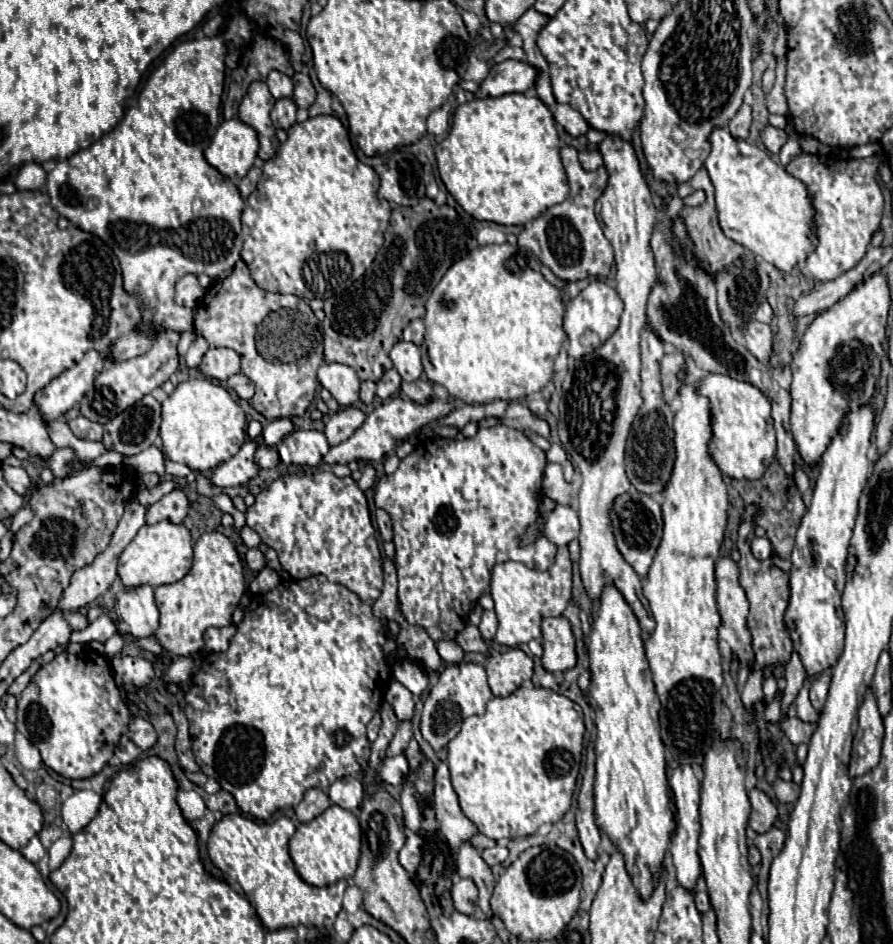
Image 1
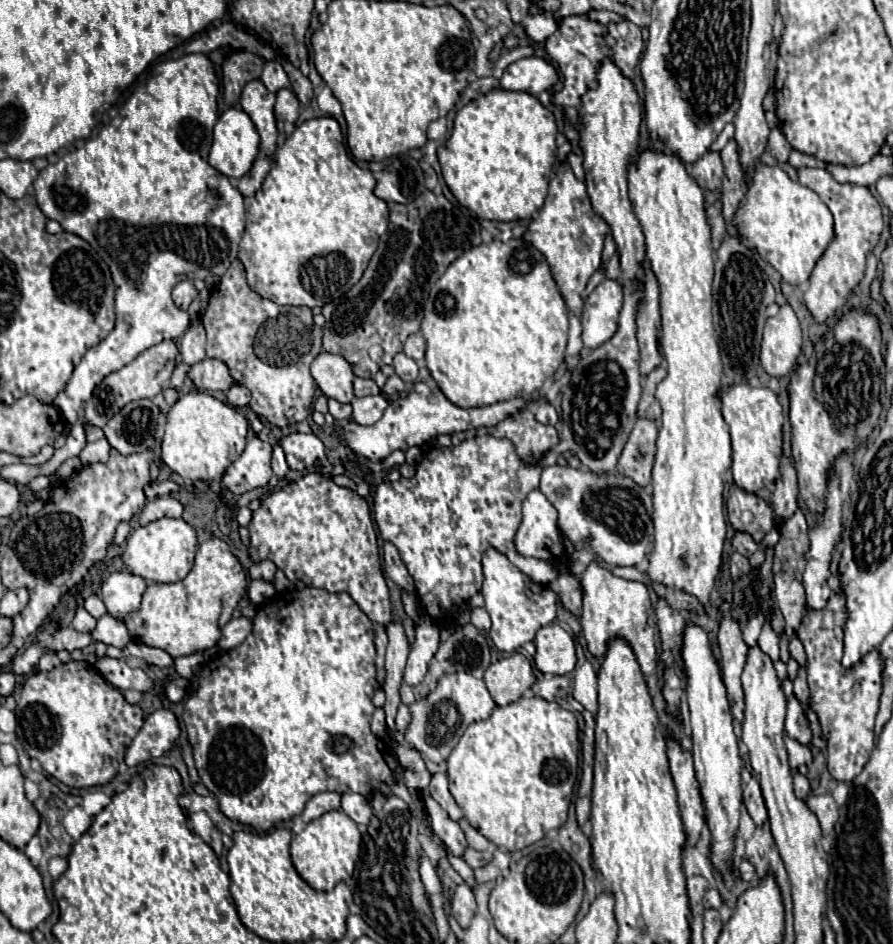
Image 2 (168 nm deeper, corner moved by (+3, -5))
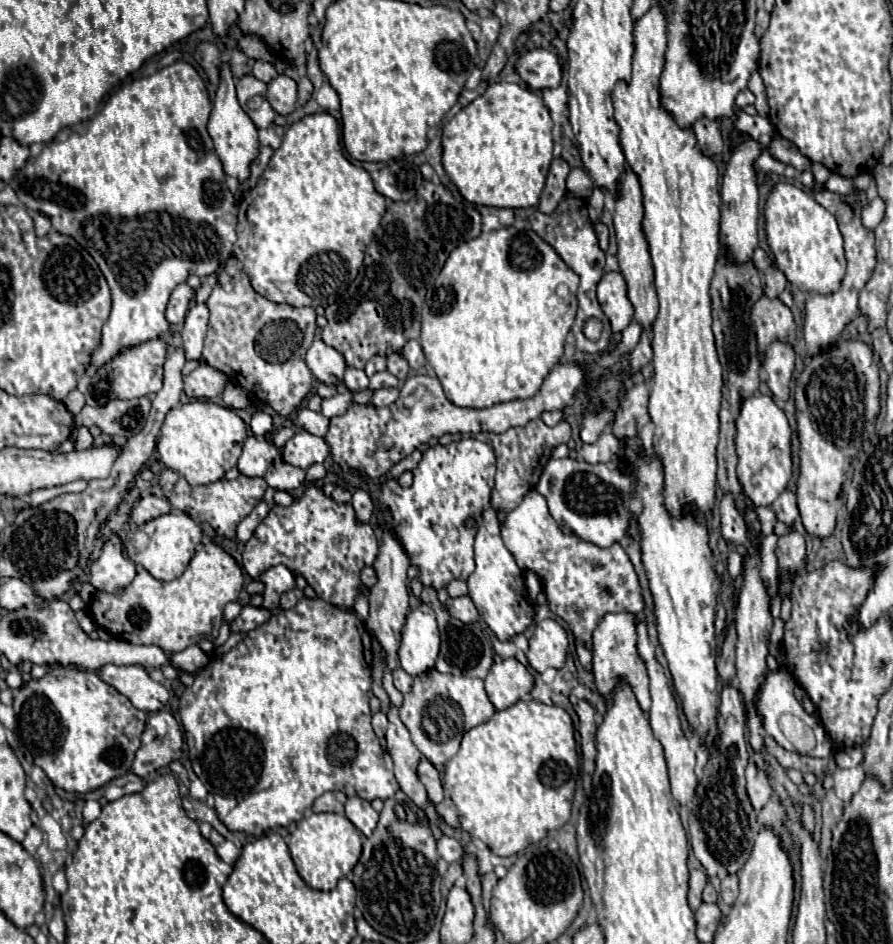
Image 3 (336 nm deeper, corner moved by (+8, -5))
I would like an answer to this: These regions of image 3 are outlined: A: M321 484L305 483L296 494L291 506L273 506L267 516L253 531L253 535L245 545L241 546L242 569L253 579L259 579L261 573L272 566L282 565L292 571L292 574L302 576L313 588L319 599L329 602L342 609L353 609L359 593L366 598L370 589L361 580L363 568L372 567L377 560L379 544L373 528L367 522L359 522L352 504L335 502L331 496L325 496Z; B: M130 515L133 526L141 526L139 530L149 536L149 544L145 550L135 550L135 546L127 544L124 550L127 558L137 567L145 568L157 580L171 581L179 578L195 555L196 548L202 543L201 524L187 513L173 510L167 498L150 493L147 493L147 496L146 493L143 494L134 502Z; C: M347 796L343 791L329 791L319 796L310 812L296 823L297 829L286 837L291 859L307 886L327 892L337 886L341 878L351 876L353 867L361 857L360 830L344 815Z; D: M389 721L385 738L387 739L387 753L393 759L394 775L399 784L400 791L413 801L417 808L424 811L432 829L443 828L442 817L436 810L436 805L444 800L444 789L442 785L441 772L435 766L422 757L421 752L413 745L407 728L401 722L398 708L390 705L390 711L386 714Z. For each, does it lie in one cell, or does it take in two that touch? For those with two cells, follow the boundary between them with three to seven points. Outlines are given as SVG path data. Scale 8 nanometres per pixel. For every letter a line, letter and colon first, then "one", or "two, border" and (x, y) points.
A: one
B: two, border (173, 510), (169, 513), (153, 517), (141, 526)
C: two, border (310, 812), (327, 812), (343, 814)
D: two, border (422, 757), (416, 768), (417, 776), (426, 789), (428, 798), (435, 805)

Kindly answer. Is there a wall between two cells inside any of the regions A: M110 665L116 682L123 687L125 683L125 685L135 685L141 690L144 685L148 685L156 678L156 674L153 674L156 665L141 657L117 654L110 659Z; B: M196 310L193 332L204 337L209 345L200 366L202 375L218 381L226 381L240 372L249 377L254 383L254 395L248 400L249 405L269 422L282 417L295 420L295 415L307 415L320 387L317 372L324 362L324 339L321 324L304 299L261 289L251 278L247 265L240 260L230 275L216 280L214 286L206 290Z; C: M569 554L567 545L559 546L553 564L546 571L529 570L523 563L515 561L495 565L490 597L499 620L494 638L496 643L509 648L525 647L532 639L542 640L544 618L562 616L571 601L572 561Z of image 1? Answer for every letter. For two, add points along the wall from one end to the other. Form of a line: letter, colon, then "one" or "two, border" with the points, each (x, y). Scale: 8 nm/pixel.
A: one
B: two, border (209, 348), (213, 346), (232, 348), (239, 355), (240, 371)
C: one

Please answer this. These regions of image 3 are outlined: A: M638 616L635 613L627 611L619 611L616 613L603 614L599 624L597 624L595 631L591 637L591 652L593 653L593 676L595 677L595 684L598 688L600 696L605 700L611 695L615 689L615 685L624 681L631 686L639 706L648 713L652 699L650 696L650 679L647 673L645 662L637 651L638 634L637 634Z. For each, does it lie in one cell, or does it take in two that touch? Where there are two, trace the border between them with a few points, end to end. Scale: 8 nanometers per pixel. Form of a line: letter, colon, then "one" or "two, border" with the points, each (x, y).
A: one

